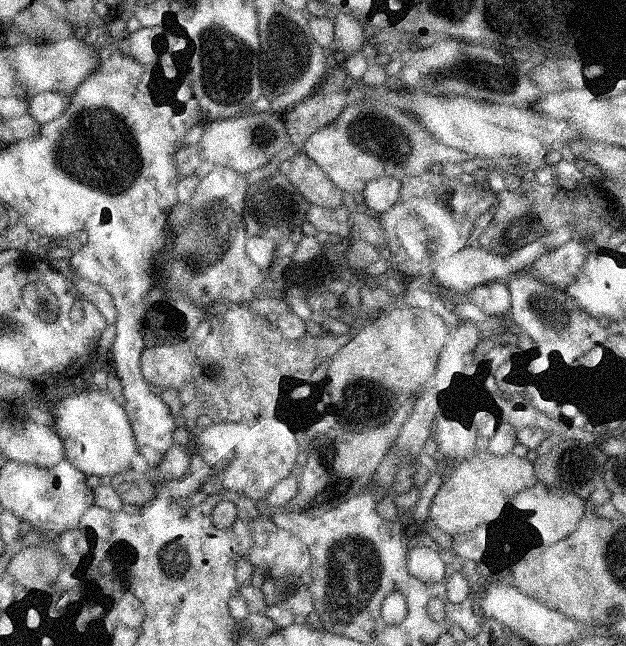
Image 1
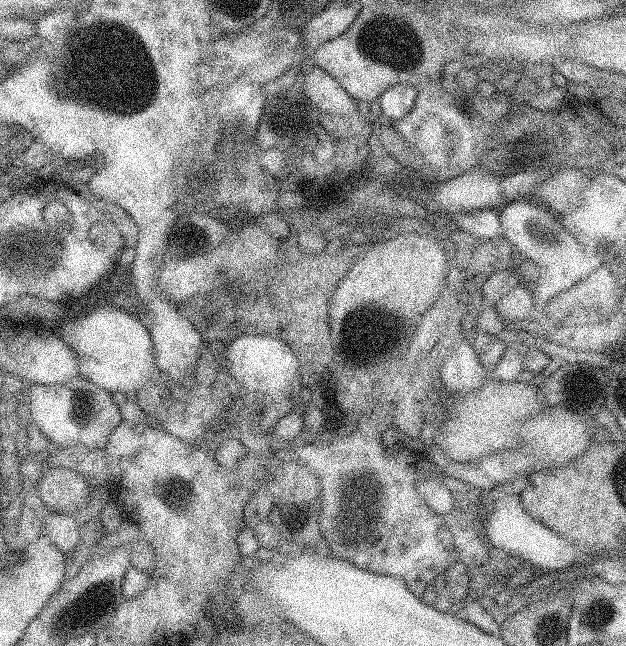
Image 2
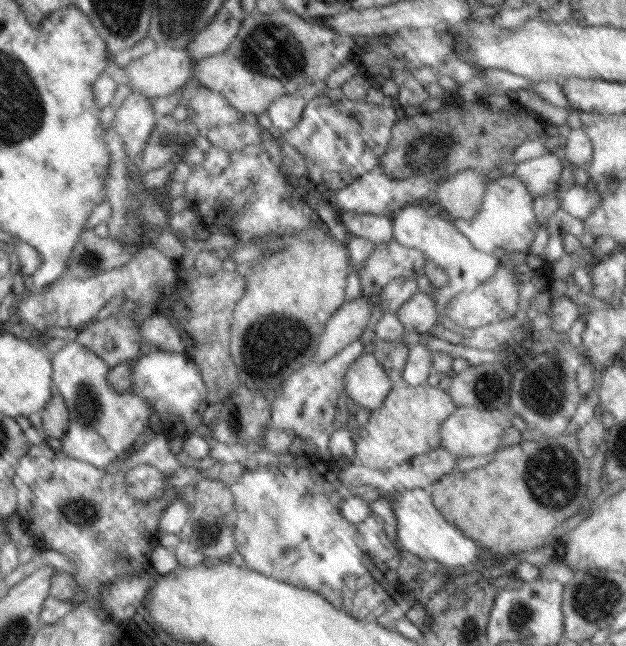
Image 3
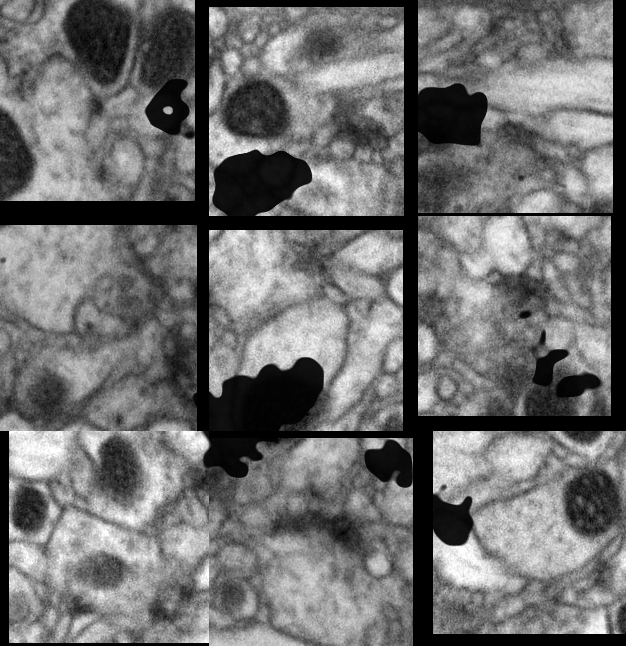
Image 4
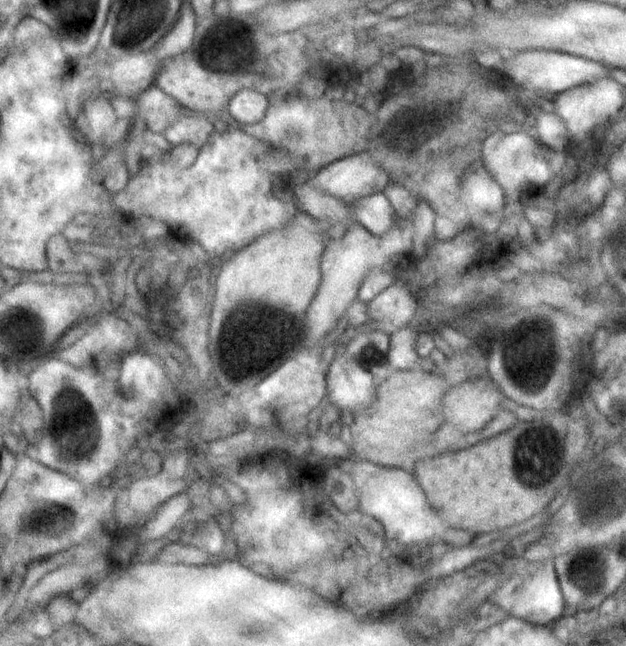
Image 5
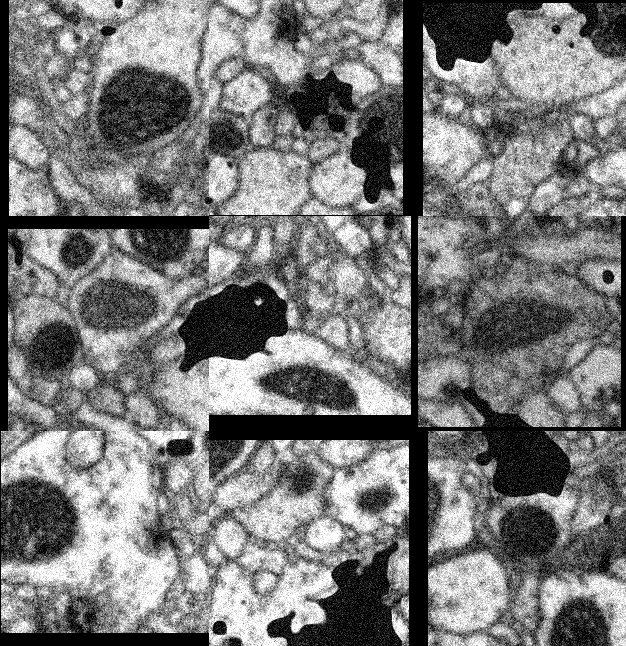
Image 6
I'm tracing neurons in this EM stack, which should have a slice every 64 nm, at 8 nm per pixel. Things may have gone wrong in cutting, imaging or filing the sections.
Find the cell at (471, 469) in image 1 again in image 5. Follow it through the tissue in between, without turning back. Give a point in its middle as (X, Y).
(407, 412)

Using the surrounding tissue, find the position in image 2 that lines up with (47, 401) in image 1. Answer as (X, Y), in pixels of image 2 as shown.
(70, 321)

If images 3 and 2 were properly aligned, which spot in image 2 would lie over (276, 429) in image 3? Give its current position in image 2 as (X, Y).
(369, 417)

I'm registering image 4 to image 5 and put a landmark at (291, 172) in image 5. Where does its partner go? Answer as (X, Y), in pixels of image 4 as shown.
(318, 243)

